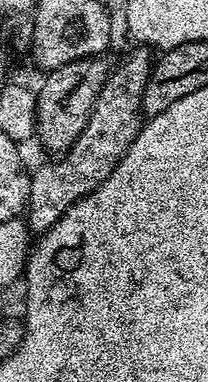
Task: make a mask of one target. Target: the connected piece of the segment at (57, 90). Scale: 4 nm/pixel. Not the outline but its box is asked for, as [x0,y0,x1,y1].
[35,55,112,154]

